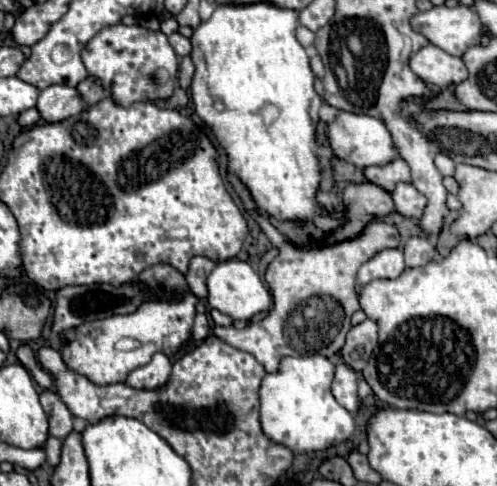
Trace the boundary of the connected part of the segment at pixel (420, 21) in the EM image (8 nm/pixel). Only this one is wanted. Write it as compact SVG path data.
M463 4L453 8L433 6L427 12L415 14L411 18L411 26L451 56L463 56L469 46L477 46L481 42L481 22L477 14Z

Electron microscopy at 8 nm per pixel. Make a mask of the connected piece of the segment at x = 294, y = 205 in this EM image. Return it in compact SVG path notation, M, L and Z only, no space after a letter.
M271 2L219 4L213 16L201 22L191 36L191 60L197 68L191 84L195 112L225 148L229 168L251 190L257 208L277 220L305 220L325 214L325 208L315 200L319 166L315 156L315 124L309 116L309 106L315 96L315 74L305 48L295 38L297 26L297 10L279 8Z

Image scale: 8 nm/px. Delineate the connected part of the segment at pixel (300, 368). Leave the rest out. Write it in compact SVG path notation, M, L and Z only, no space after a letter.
M299 356L285 358L277 374L267 374L261 382L261 428L271 442L289 448L293 454L307 454L339 446L353 430L351 414L331 394L333 364L321 356Z

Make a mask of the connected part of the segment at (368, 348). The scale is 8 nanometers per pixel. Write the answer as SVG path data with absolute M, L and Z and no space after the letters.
M365 320L353 326L347 334L345 346L341 348L345 364L349 364L357 372L363 370L375 344L377 344L377 324L373 320Z

